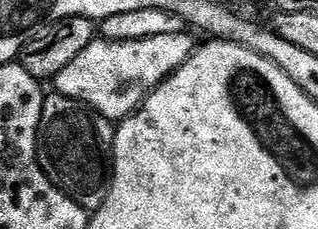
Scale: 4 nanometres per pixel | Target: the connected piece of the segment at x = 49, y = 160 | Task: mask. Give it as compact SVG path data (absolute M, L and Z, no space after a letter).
M57 93L43 98L38 126L38 164L51 183L65 195L86 201L89 195L97 196L103 190L108 175L108 144L111 139L111 120L90 110L86 104Z

